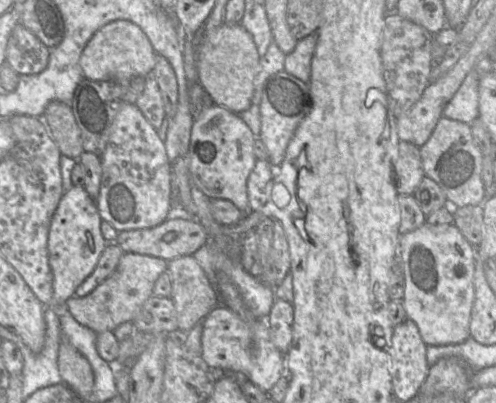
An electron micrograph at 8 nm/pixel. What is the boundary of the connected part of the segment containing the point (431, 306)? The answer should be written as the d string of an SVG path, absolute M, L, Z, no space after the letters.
M425 223L400 236L398 255L404 267L403 307L407 318L417 325L425 344L439 346L459 344L467 340L470 337L470 317L474 302L475 248L466 241L455 225L432 226Z

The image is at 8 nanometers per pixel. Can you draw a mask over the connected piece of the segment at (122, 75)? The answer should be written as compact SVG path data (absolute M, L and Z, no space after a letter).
M114 20L101 27L86 44L80 66L85 78L127 83L153 70L156 52L139 26L128 20Z

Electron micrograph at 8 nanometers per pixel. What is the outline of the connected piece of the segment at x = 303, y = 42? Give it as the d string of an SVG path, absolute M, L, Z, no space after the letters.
M318 32L297 41L294 50L287 54L284 61L284 71L309 84L311 62L318 41Z

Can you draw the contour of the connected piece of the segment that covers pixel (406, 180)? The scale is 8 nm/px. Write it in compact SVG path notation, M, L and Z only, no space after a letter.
M406 141L399 142L398 158L393 165L394 184L399 195L413 195L425 176L419 148Z

